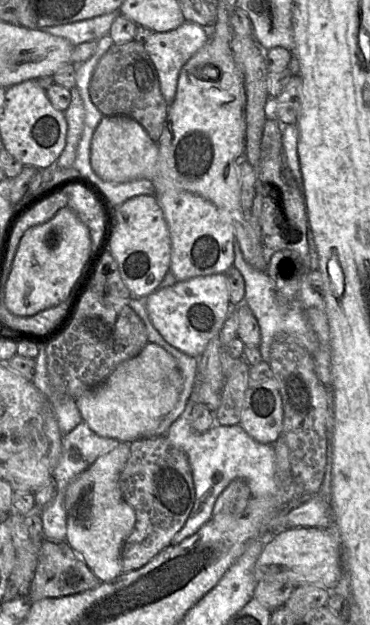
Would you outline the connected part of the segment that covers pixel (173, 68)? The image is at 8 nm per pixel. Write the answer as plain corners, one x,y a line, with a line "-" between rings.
186,21
172,31
152,32
143,44
157,69
161,92
168,106
175,98
181,69
209,38
209,30

